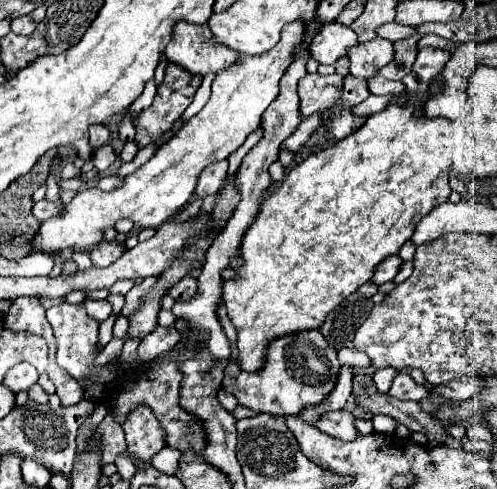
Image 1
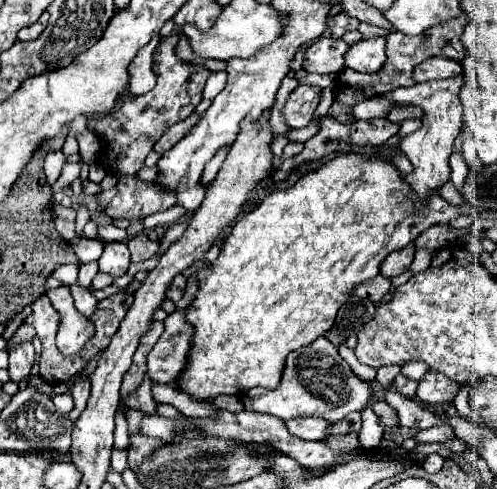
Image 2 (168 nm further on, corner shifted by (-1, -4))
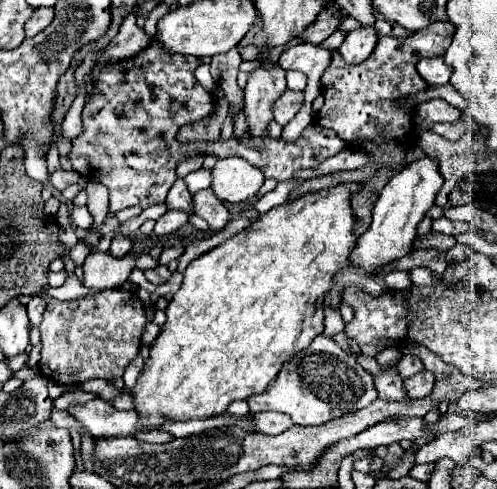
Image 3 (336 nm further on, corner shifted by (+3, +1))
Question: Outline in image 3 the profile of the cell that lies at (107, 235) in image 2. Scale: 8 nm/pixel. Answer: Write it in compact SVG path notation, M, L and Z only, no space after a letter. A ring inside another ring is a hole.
M89 182L87 184L87 188L85 188L85 192L87 192L87 206L89 206L89 210L91 210L91 214L93 214L93 218L95 218L95 222L93 222L93 232L97 232L97 226L107 218L107 214L109 214L109 210L107 210L107 188L103 186L103 184L99 184L99 182Z

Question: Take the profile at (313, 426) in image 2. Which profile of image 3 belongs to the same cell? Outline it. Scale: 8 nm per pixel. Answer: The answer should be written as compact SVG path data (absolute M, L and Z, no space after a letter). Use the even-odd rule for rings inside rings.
M257 412L251 414L251 418L253 418L253 432L261 434L281 434L293 426L289 416L281 412Z

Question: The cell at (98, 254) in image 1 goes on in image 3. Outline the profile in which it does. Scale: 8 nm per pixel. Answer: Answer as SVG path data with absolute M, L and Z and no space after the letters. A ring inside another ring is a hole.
M117 236L117 238L111 242L109 254L111 254L111 256L115 256L115 258L121 258L121 256L125 256L131 248L133 248L133 240L131 240L131 238Z

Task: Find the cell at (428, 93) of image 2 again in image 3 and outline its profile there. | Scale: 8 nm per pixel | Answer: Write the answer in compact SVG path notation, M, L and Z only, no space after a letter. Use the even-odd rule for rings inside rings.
M423 158L419 162L407 164L399 174L395 174L381 190L375 208L371 228L357 240L349 256L349 266L359 268L367 274L375 274L381 266L407 256L417 238L417 224L423 220L425 212L435 204L435 196L443 184L437 168L437 160Z

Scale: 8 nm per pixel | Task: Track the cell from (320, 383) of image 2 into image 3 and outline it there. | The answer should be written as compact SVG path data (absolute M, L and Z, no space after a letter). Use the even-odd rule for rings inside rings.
M325 334L317 336L309 348L295 354L289 362L283 364L277 380L269 384L263 394L251 396L247 400L251 412L285 412L291 416L293 426L319 426L333 418L357 412L377 400L377 390L373 384L373 376L359 366L359 362L345 354L341 346L337 346Z

